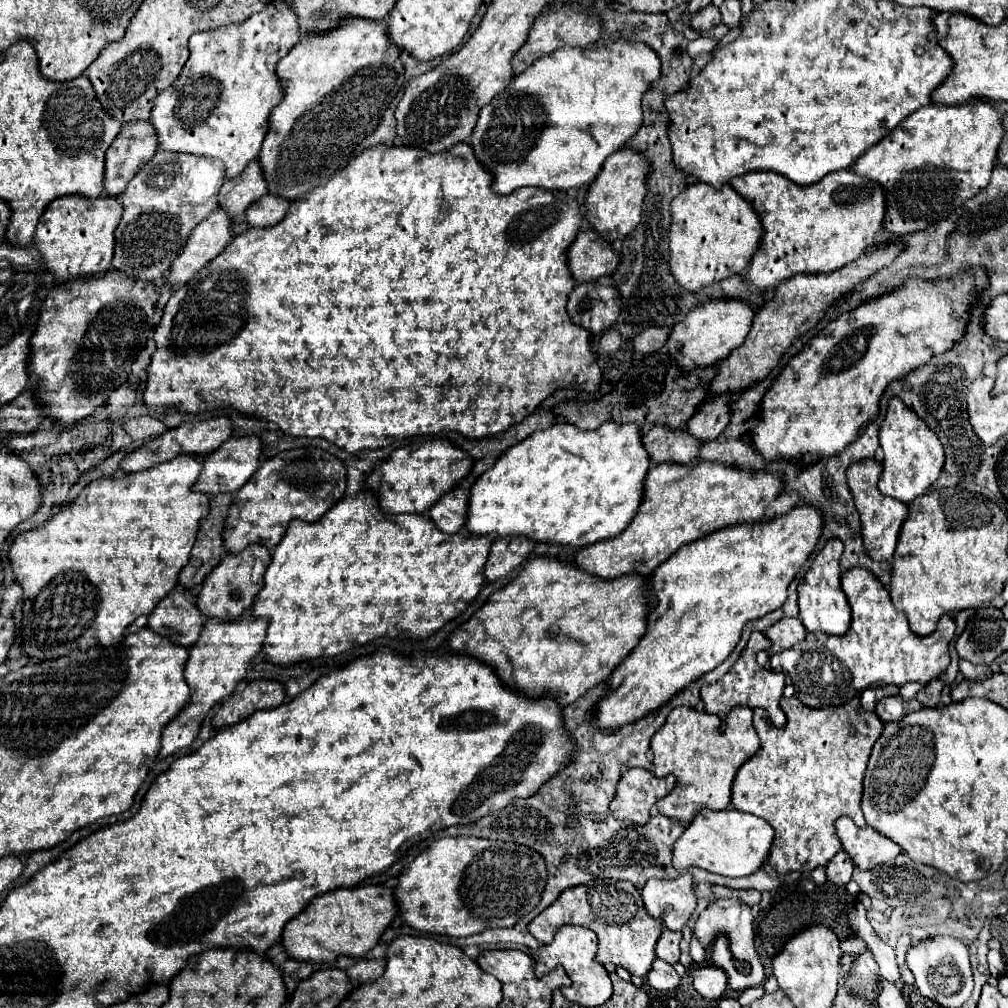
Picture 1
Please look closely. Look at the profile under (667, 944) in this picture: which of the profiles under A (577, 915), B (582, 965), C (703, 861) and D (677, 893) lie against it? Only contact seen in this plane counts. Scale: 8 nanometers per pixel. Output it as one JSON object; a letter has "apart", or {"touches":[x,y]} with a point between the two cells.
{"A":{"touches":[657,942]},"B":"apart","C":"apart","D":{"touches":[672,930]}}

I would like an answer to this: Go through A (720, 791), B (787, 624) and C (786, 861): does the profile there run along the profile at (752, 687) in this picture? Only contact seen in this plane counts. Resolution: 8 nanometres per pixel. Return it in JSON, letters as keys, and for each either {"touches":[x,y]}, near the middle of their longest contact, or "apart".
{"A":{"touches":[735,707]},"B":{"touches":[769,640]},"C":{"touches":[768,714]}}

